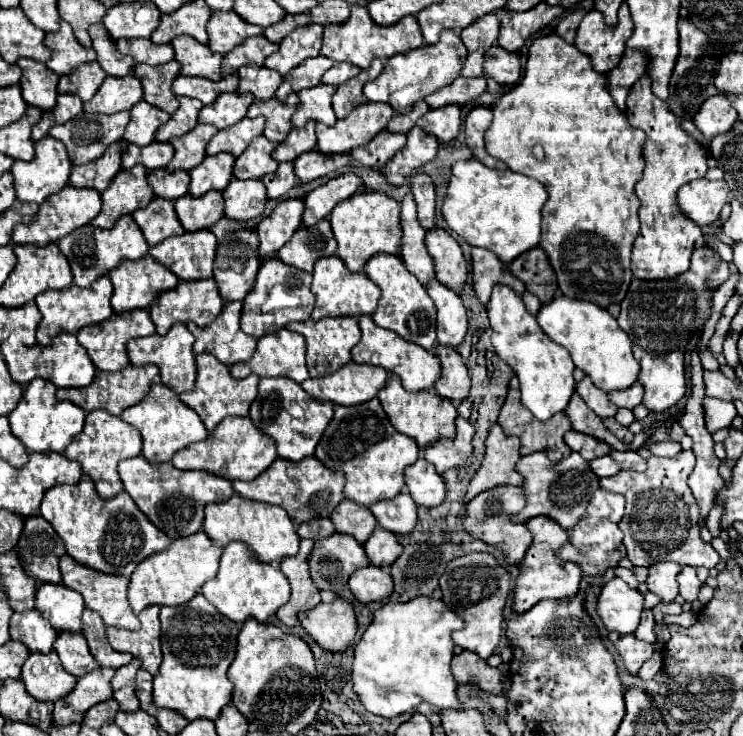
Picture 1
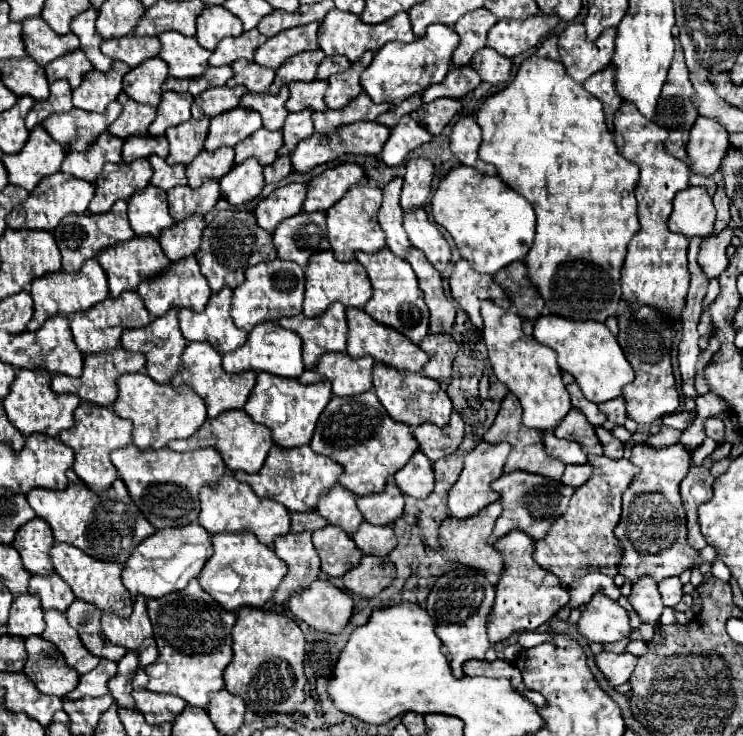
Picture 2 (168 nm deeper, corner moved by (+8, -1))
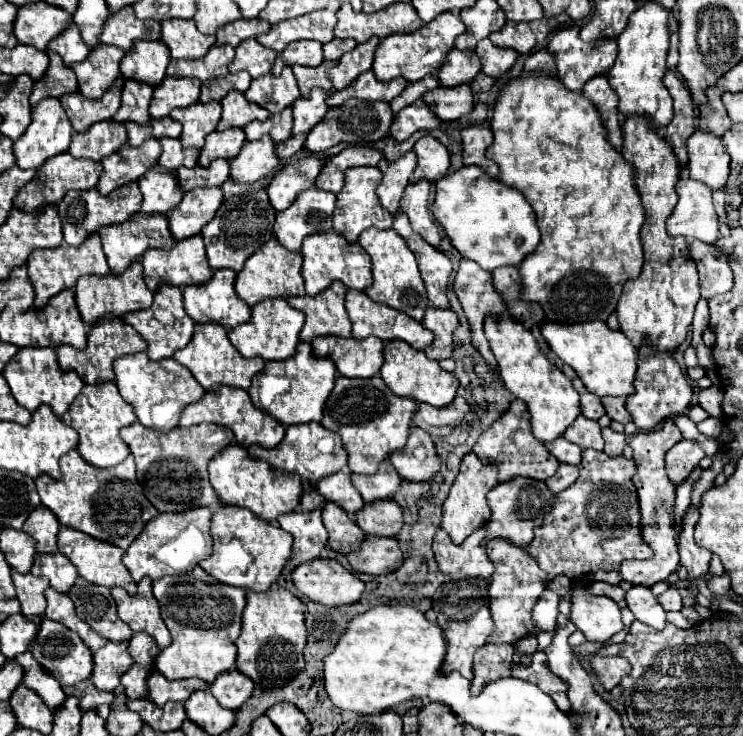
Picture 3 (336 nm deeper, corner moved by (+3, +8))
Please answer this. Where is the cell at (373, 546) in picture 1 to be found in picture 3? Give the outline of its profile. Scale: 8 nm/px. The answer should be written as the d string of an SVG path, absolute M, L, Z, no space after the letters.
M376 499L358 511L354 521L364 533L394 537L402 529L402 509L394 499Z

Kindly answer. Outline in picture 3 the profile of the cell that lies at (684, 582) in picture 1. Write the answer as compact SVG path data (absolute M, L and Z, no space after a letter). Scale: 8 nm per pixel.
M668 589L666 593L662 593L658 597L658 603L662 603L662 607L666 611L680 611L682 609L682 599L680 599L678 589Z

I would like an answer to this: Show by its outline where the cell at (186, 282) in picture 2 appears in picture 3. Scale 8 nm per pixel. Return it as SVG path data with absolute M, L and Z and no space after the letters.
M200 235L178 241L170 251L146 251L146 255L142 255L142 265L144 279L150 291L156 291L158 285L186 287L212 279Z

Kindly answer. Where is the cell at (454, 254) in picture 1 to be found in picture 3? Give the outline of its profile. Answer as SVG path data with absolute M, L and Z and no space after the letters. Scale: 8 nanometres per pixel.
M420 179L418 183L410 183L400 199L400 209L408 215L412 229L416 233L420 233L420 237L426 239L430 245L438 247L440 233L430 217L428 197L430 197L430 181L428 179Z

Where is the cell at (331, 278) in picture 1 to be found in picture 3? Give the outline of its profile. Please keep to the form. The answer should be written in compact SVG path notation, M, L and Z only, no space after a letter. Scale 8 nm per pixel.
M334 229L322 231L318 235L308 235L302 243L302 277L306 281L306 295L318 295L324 291L334 279L342 281L348 289L358 289L364 291L372 285L372 267L370 267L370 257L358 243L348 243L338 235Z

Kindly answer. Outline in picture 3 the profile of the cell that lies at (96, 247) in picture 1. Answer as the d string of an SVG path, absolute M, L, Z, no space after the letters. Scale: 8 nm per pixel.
M128 183L118 187L118 191L112 191L110 195L100 195L94 189L90 191L68 191L62 199L62 203L58 203L58 213L62 219L62 231L64 231L64 241L68 245L80 245L90 233L98 231L104 225L114 225L114 223L122 223L126 219L130 219L134 215L134 211L140 211L140 203L142 203L142 193L138 189L138 183Z

